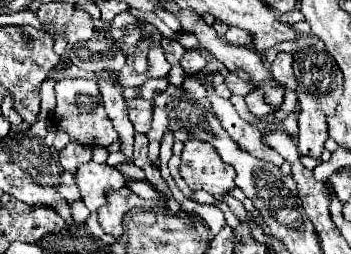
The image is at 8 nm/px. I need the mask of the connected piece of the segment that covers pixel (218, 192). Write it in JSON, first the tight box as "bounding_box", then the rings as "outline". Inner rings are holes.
{"bounding_box":[180,140,236,200],"outline":[[[202,140],[184,144],[180,174],[192,190],[206,190],[216,200],[222,200],[222,196],[236,188],[234,168],[222,162],[212,144]]]}

